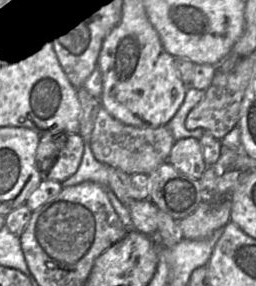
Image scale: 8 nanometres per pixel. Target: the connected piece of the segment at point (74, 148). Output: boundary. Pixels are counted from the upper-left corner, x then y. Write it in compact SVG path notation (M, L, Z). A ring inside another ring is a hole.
M66 133L67 141L54 161L51 169L40 169L42 179L63 182L72 176L78 169L83 153L84 139L79 134Z

